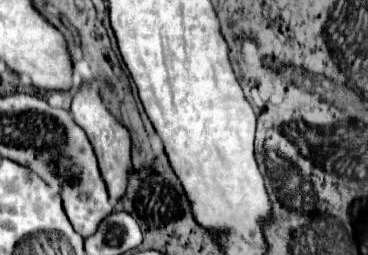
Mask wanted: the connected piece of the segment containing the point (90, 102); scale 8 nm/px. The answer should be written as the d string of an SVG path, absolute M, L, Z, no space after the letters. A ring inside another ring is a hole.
M90 80L82 82L80 88L74 92L74 100L72 100L72 116L74 122L88 134L88 140L92 142L94 154L98 158L100 164L100 172L102 178L106 182L108 194L114 202L118 202L124 192L126 192L126 184L128 184L128 176L132 174L132 160L130 160L130 134L128 130L116 122L116 118L108 112L108 108L102 104L100 92L90 84Z

